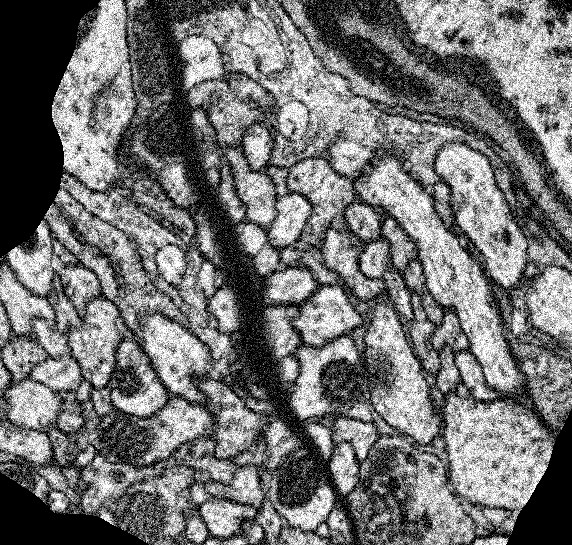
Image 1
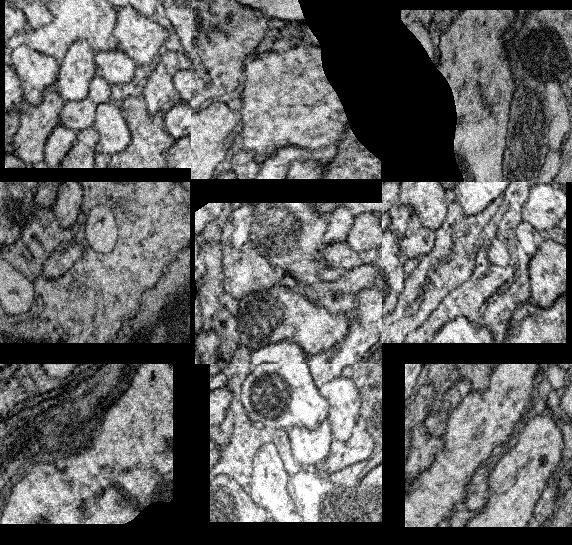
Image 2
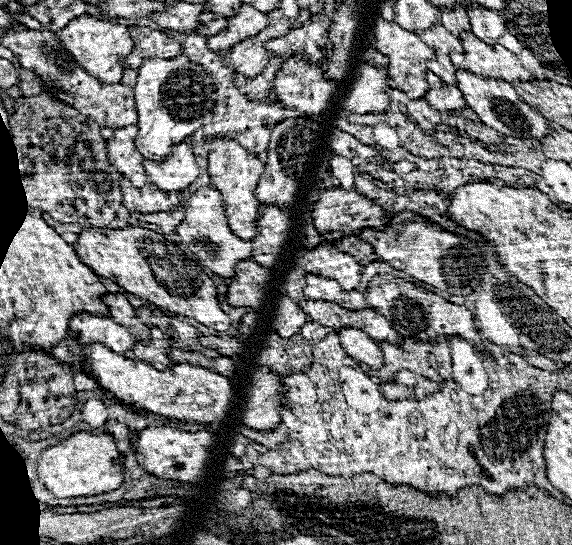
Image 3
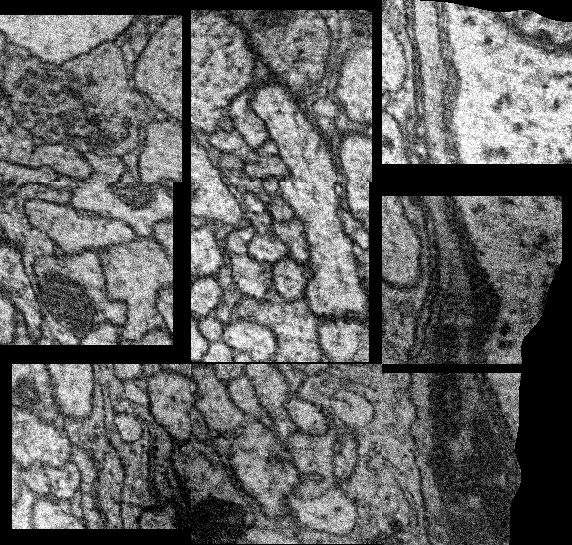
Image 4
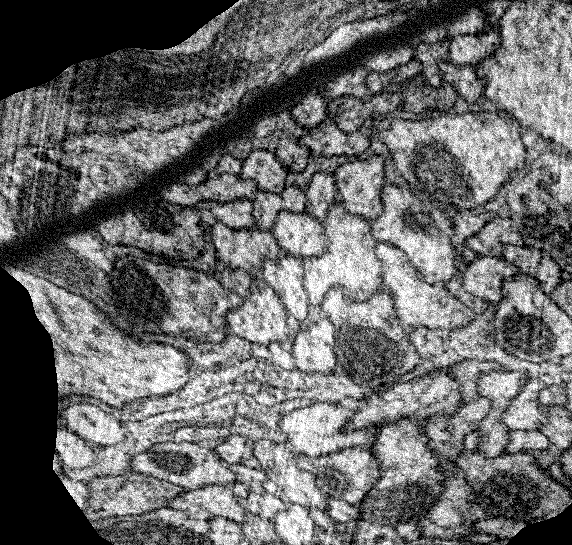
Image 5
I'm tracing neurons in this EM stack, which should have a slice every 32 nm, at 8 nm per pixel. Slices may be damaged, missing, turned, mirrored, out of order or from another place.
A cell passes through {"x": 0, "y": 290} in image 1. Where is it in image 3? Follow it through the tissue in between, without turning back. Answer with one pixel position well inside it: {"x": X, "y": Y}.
{"x": 480, "y": 58}

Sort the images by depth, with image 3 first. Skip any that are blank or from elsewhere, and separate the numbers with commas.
3, 5, 2, 4, 1

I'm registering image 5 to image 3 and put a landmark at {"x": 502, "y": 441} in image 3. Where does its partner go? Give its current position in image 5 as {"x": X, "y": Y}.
{"x": 46, "y": 189}

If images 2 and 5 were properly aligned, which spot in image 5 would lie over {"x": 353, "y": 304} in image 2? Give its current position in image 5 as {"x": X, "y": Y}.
{"x": 439, "y": 413}

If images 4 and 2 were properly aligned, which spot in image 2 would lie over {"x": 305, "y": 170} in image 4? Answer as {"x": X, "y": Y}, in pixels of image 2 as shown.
{"x": 496, "y": 403}

